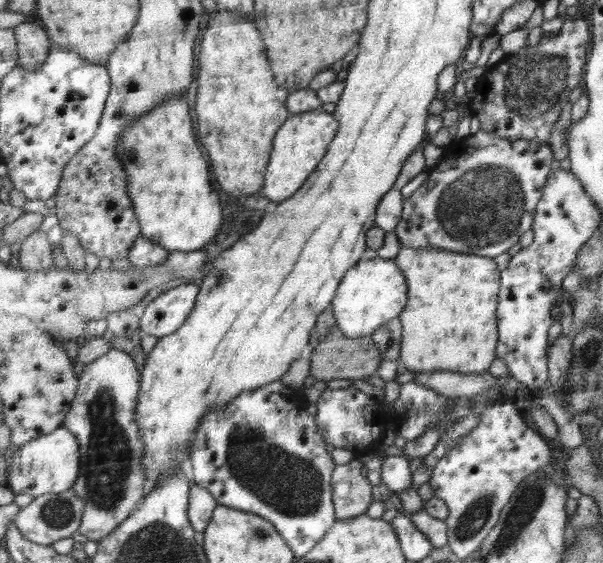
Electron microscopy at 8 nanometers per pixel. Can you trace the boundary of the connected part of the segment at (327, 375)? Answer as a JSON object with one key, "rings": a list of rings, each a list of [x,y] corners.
{"rings":[[[334,325],[319,339],[318,345],[311,348],[309,375],[317,381],[332,381],[332,379],[366,379],[377,370],[382,361],[382,350],[375,345],[370,336],[347,338]]]}

